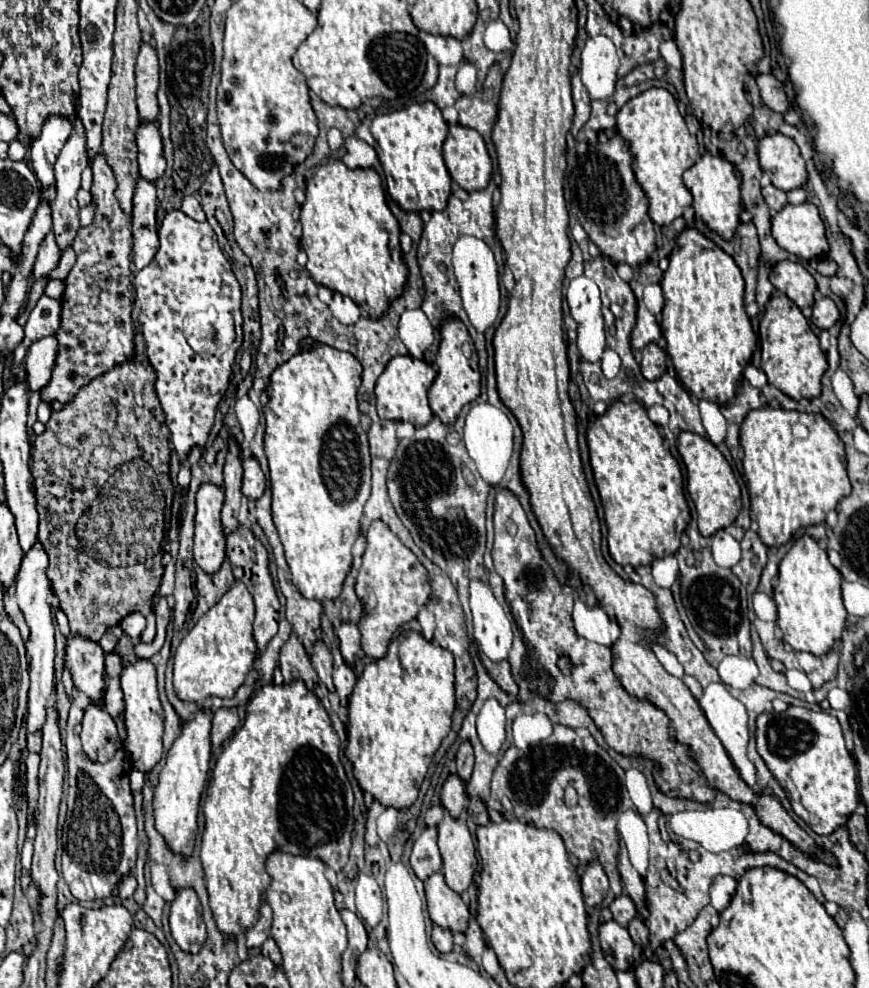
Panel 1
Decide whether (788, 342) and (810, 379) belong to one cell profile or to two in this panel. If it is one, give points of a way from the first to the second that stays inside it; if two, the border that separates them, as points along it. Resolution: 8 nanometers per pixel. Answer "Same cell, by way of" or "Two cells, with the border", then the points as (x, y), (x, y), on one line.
Same cell, by way of (801, 372)

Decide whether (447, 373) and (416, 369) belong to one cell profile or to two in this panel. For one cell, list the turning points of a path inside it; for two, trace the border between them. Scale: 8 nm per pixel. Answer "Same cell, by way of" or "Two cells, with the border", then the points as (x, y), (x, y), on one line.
Two cells, with the border (433, 364), (437, 375), (435, 376), (434, 383), (428, 389), (427, 398), (430, 409), (435, 416)

